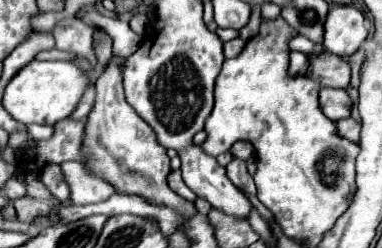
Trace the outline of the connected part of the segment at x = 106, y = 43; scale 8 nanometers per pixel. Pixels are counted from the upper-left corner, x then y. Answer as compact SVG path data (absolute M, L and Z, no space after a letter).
M95 29L95 35L93 35L93 39L95 39L95 43L97 43L97 67L103 71L103 67L105 67L105 63L109 63L111 59L113 59L113 55L111 55L111 39L107 37L107 33L101 33L99 29Z

